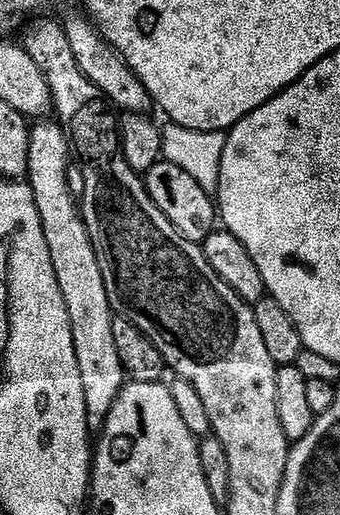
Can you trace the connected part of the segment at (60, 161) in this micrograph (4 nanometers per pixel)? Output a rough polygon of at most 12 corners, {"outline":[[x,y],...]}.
{"outline":[[63,124],[31,126],[25,178],[68,305],[88,425],[128,376]]}

